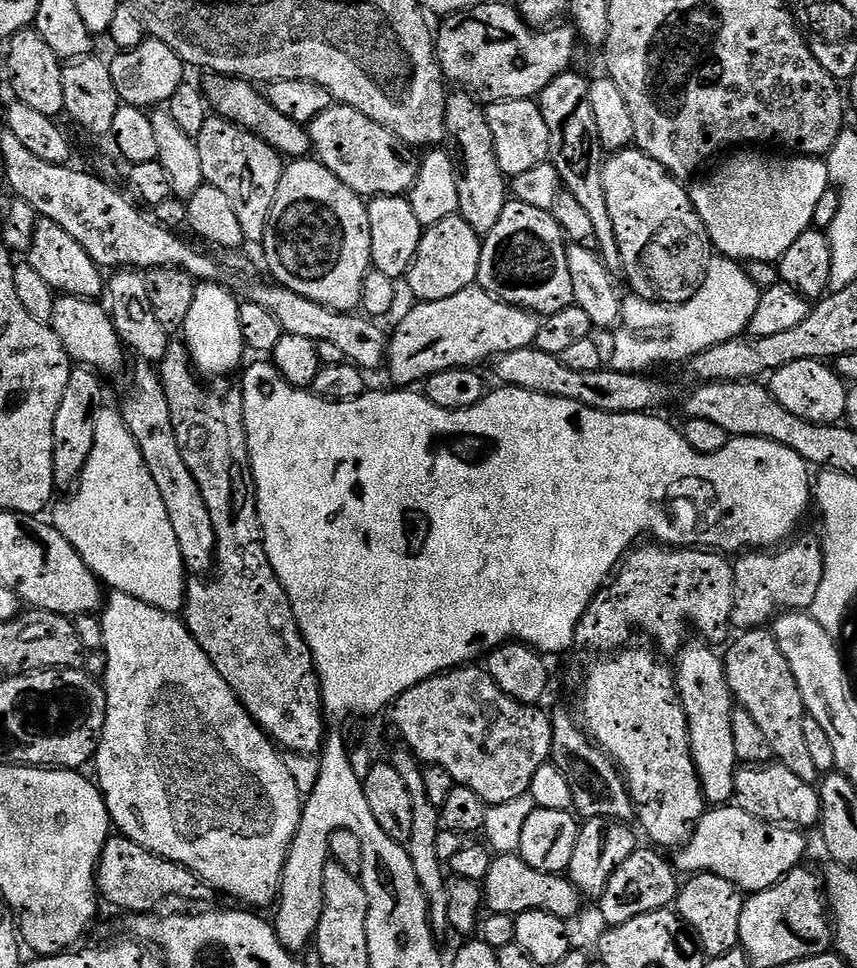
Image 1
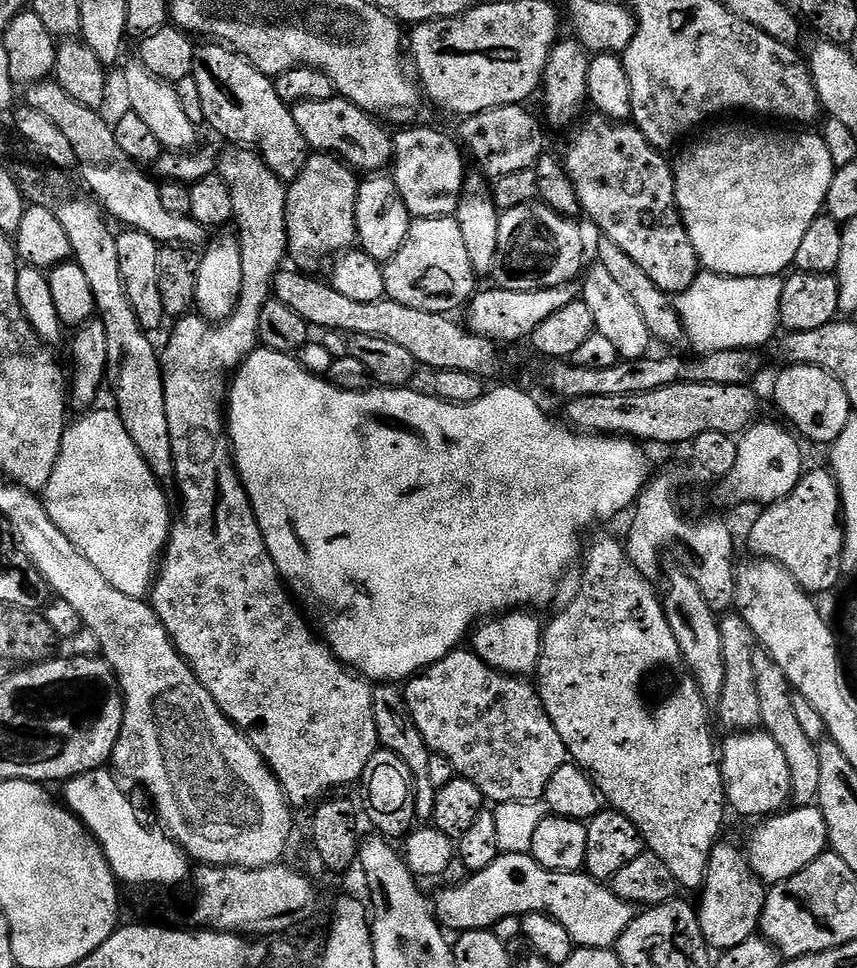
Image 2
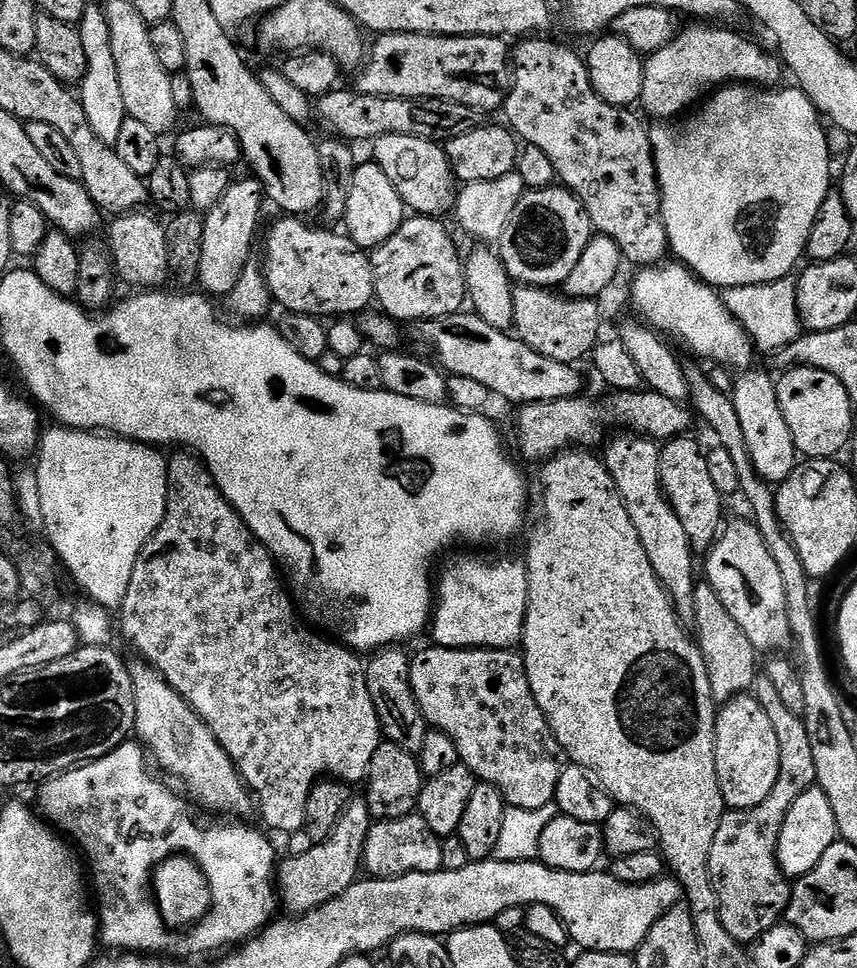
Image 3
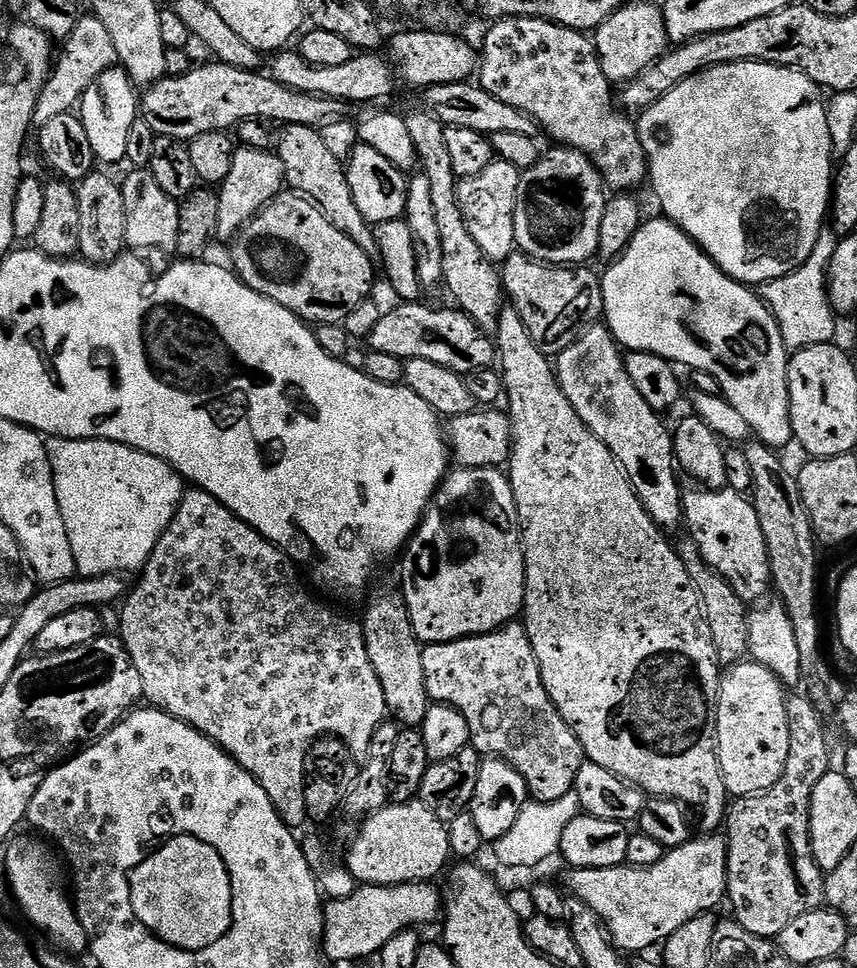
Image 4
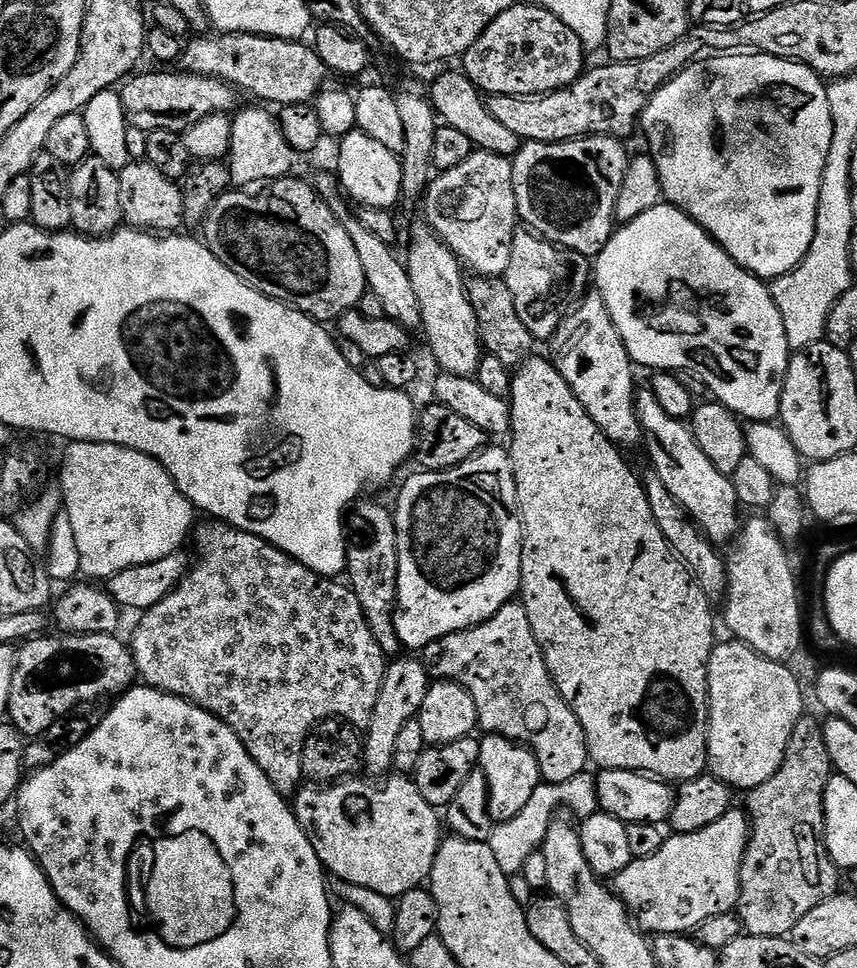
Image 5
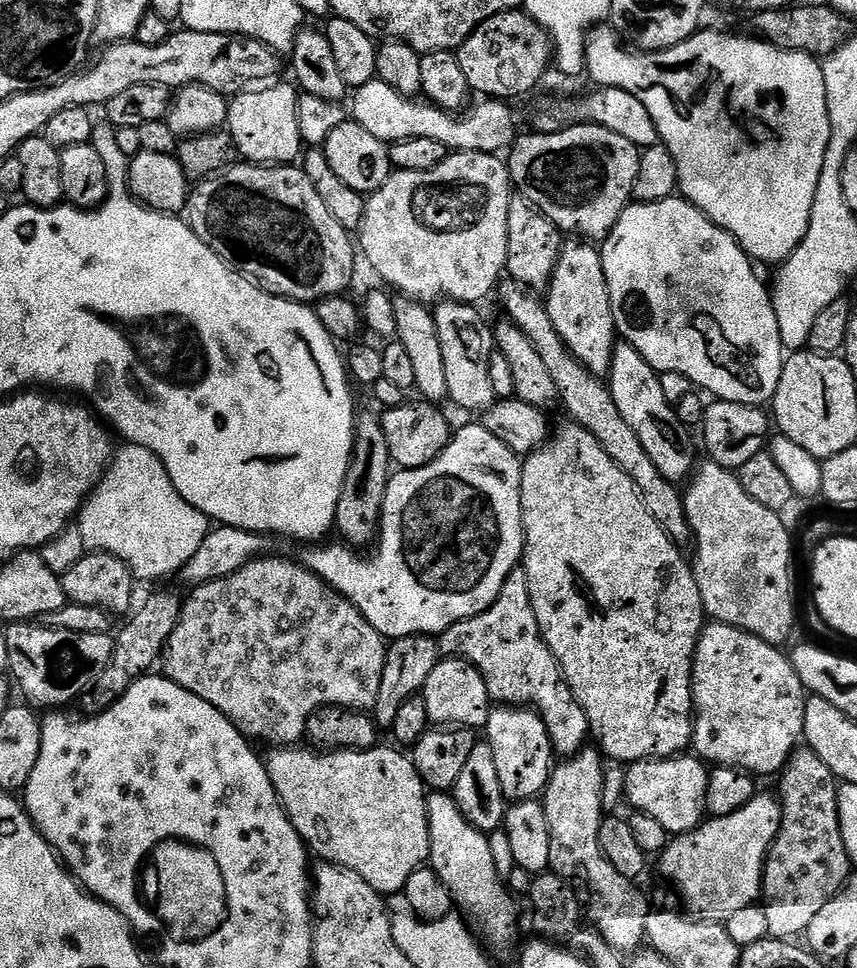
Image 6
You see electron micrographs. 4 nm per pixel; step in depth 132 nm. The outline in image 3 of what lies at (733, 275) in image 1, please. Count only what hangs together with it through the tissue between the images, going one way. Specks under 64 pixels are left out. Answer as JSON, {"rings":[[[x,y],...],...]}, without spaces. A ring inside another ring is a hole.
{"rings":[[[783,276],[769,284],[754,286],[738,286],[729,288],[723,293],[724,304],[735,315],[736,320],[744,325],[757,349],[773,348],[779,350],[788,347],[790,343],[802,335],[802,317],[800,301],[796,294],[797,277]]]}

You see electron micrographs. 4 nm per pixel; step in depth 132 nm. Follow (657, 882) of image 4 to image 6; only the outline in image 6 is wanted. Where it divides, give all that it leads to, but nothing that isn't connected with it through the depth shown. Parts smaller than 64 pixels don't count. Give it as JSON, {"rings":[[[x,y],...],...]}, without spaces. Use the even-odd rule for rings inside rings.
{"rings":[[[758,794],[734,814],[705,819],[693,832],[669,839],[658,863],[664,876],[684,899],[693,917],[726,922],[730,914],[757,903],[762,896],[764,860],[780,829],[780,801],[775,795]]]}

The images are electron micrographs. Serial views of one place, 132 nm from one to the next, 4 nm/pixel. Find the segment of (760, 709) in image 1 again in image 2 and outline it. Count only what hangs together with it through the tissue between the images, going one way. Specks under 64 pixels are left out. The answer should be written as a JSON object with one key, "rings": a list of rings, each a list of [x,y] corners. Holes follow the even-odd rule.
{"rings":[[[757,650],[752,653],[754,662],[754,682],[758,688],[758,703],[762,709],[760,719],[763,731],[778,742],[782,754],[790,766],[790,782],[792,783],[791,803],[796,806],[812,806],[816,804],[818,794],[818,754],[820,753],[817,741],[806,738],[802,726],[794,715],[792,698],[794,689],[789,684],[786,674],[782,674],[782,666],[778,666],[768,657],[767,652]]]}

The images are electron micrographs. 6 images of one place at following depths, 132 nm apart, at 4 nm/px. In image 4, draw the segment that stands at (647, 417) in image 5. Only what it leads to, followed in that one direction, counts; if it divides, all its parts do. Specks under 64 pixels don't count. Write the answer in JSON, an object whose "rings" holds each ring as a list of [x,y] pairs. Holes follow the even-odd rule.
{"rings":[[[692,486],[682,496],[684,505],[683,523],[688,524],[687,535],[698,546],[704,561],[730,582],[745,602],[763,601],[770,592],[772,571],[766,550],[766,538],[758,522],[758,514],[751,499],[743,492],[733,492],[725,486],[709,490],[703,486]]]}

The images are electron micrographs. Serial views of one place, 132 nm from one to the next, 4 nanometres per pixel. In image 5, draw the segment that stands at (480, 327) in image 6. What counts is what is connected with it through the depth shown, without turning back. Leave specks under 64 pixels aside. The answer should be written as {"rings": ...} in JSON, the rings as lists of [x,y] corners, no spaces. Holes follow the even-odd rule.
{"rings":[[[420,222],[412,232],[406,263],[410,283],[414,286],[418,306],[422,310],[420,328],[428,339],[433,358],[440,363],[439,371],[449,376],[475,377],[485,351],[480,342],[478,314],[474,314],[474,306],[470,306],[466,272],[460,260],[427,223]]]}

